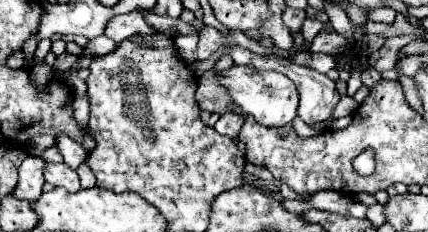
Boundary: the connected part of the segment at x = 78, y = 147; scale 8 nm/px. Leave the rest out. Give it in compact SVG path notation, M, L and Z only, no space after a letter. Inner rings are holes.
M58 134L56 136L56 148L60 150L60 154L64 156L64 162L70 166L70 168L78 168L78 164L82 164L88 156L86 148L82 148L82 144L78 144L74 138L66 136L66 134Z

